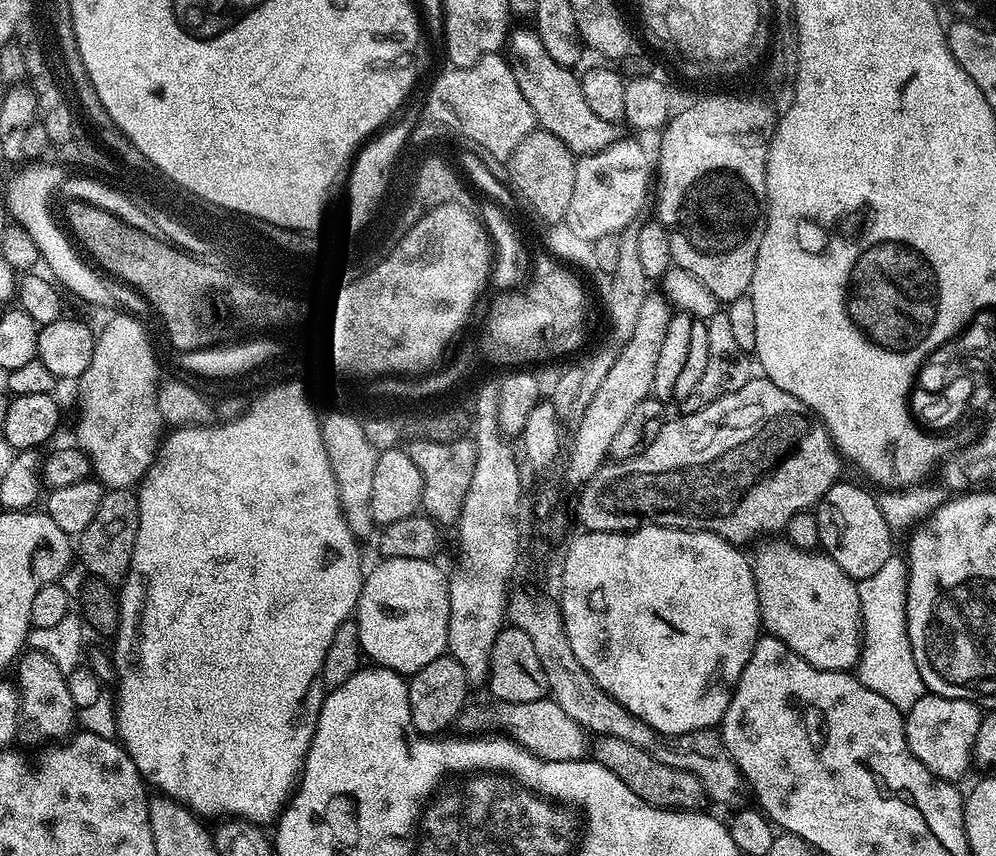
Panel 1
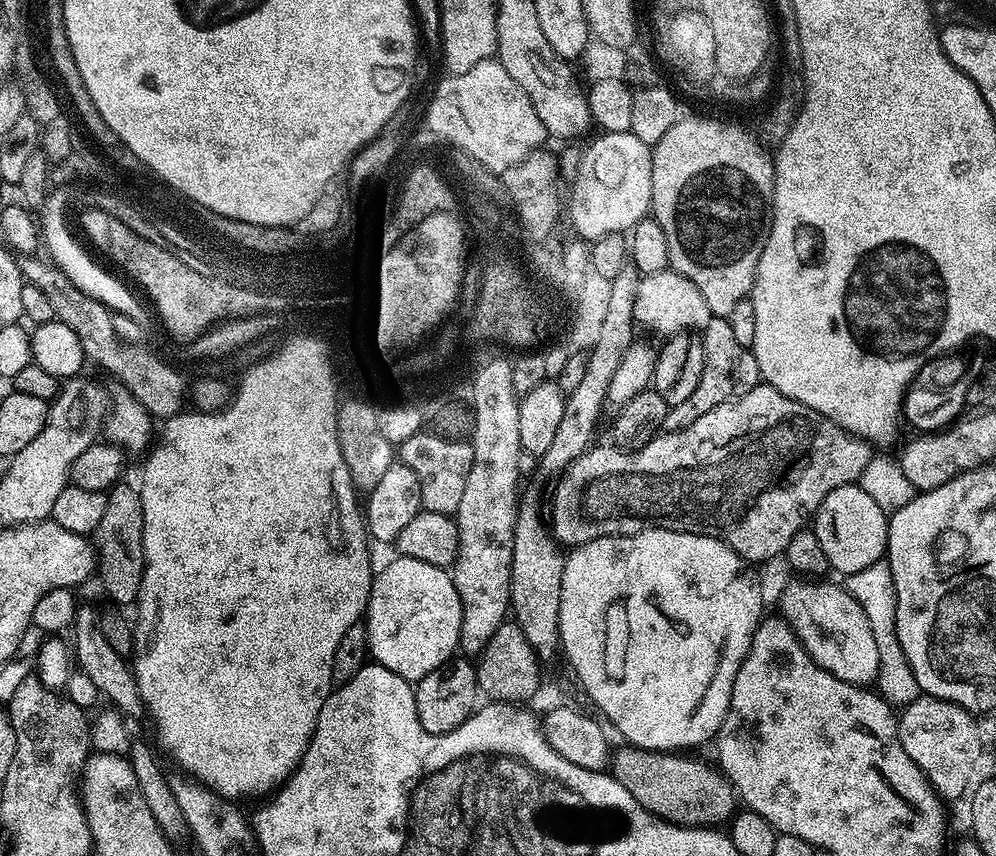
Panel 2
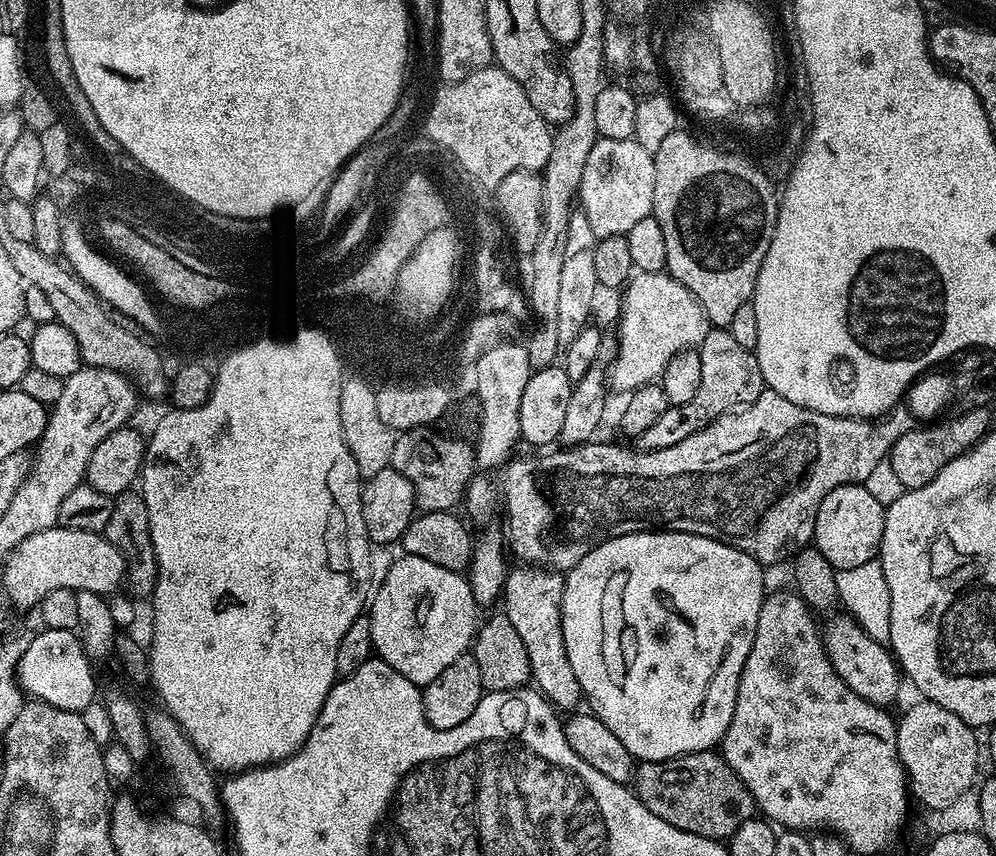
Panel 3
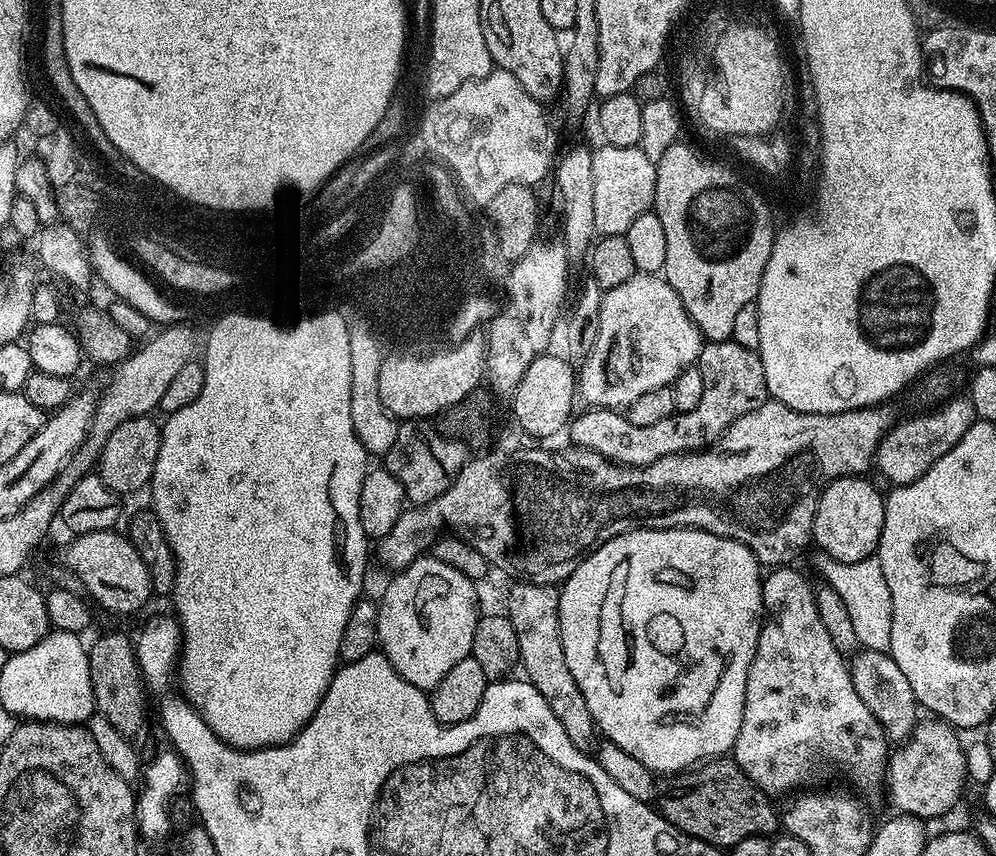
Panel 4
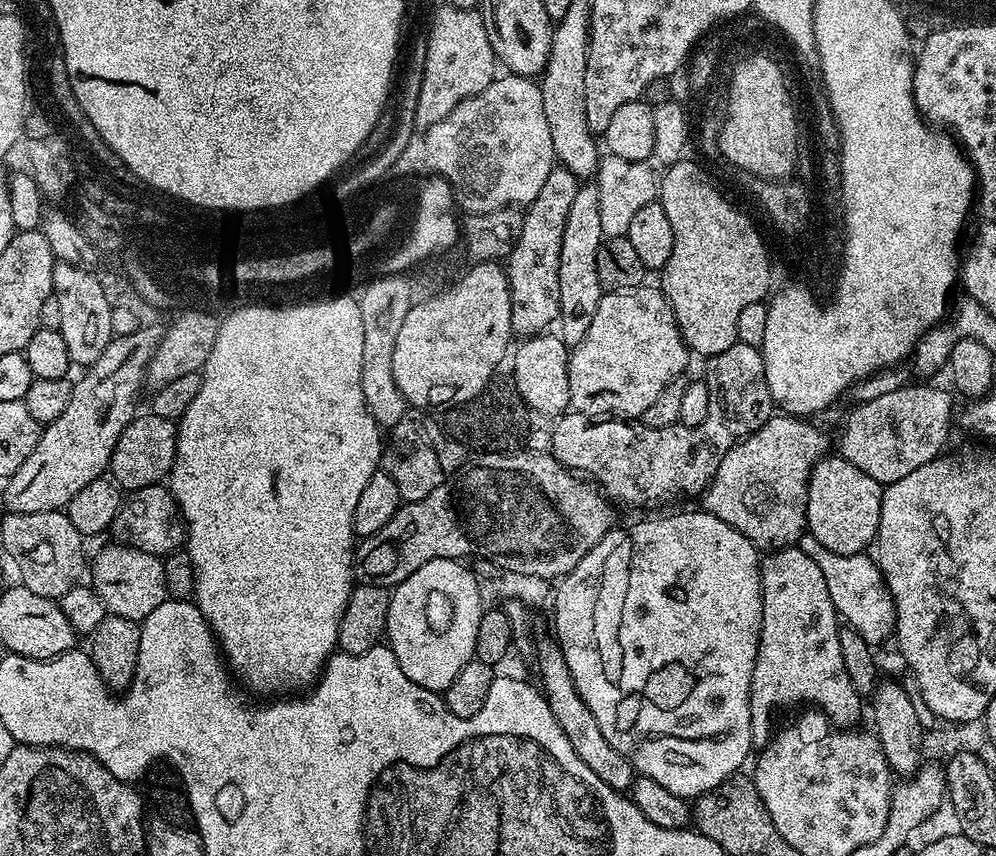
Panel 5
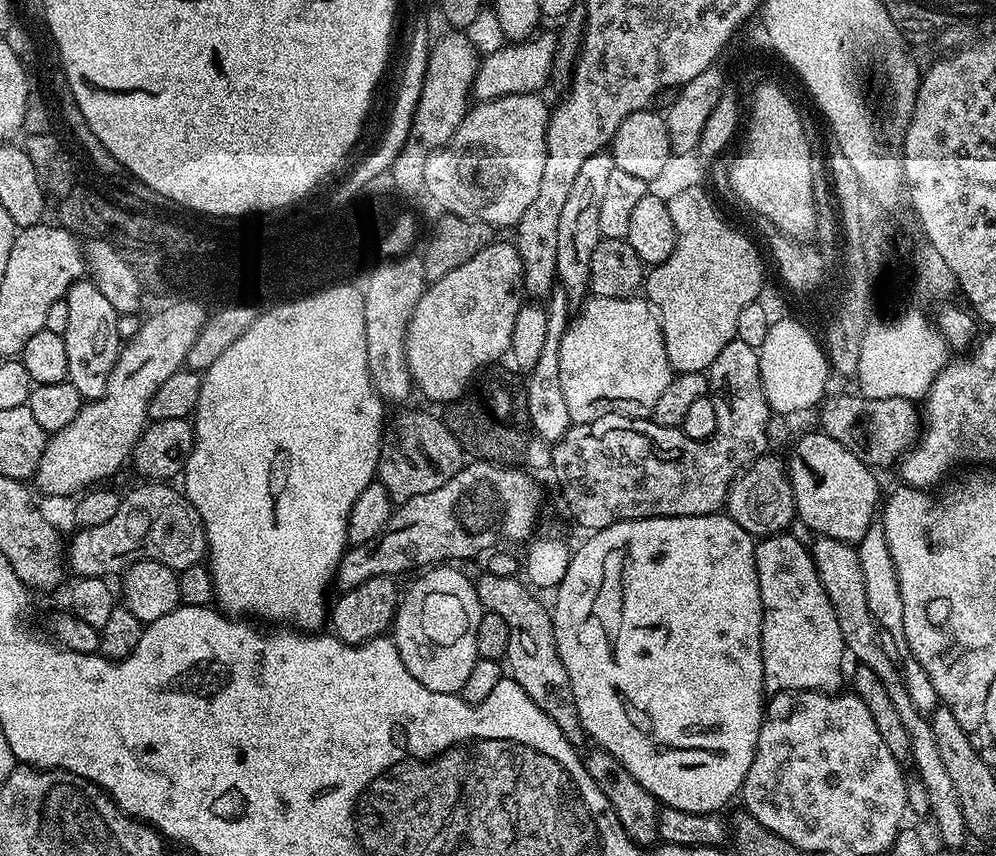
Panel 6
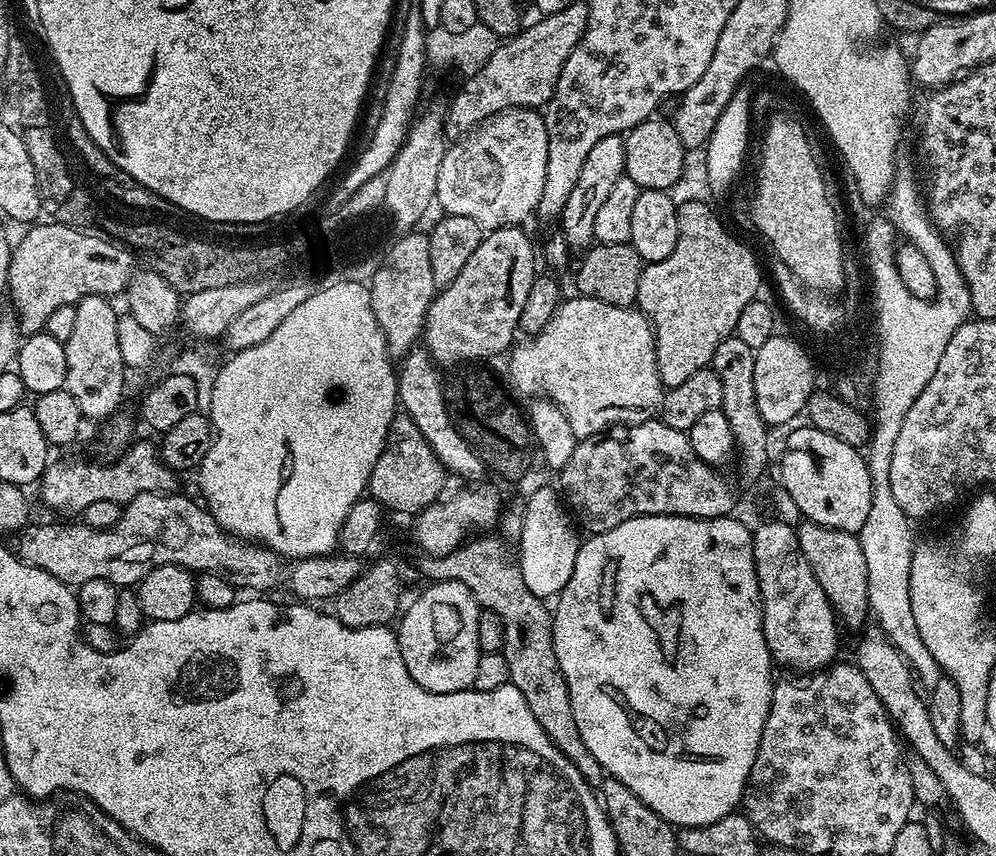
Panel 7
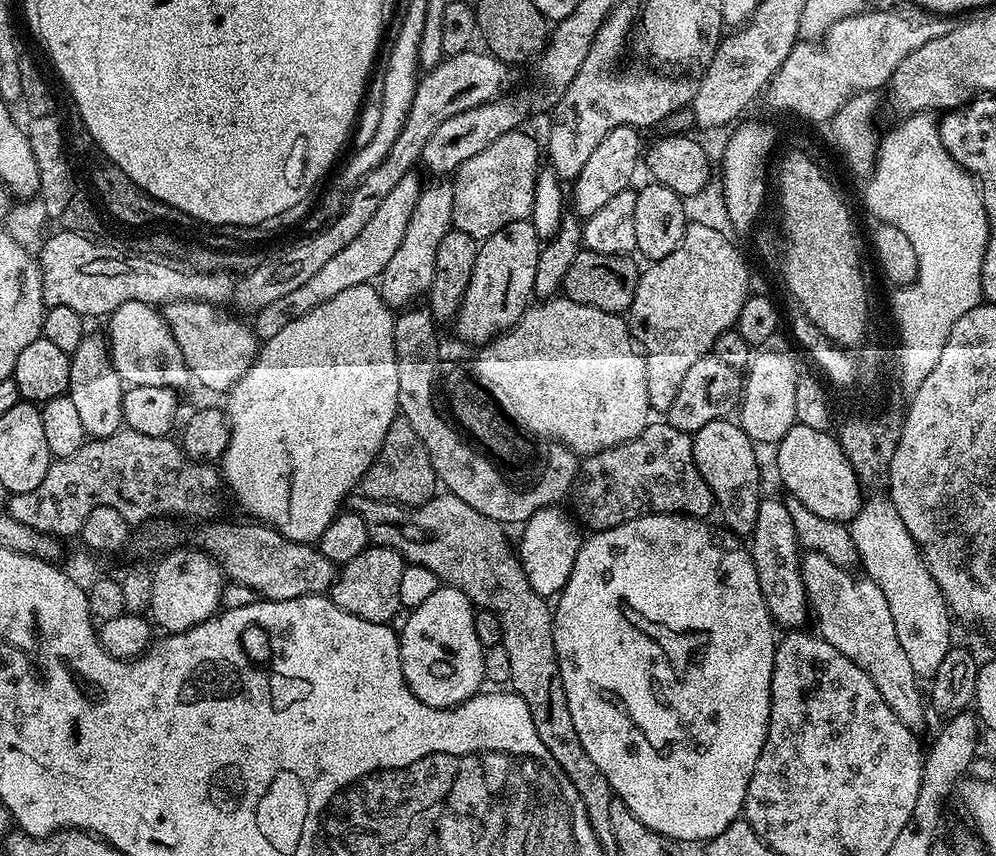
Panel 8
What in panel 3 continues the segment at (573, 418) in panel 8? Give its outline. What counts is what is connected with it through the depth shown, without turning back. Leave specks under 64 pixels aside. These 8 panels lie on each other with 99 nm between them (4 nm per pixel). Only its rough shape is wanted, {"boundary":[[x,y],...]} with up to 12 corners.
{"boundary":[[674,277],[622,292],[610,384],[659,381],[706,338],[708,315]]}

